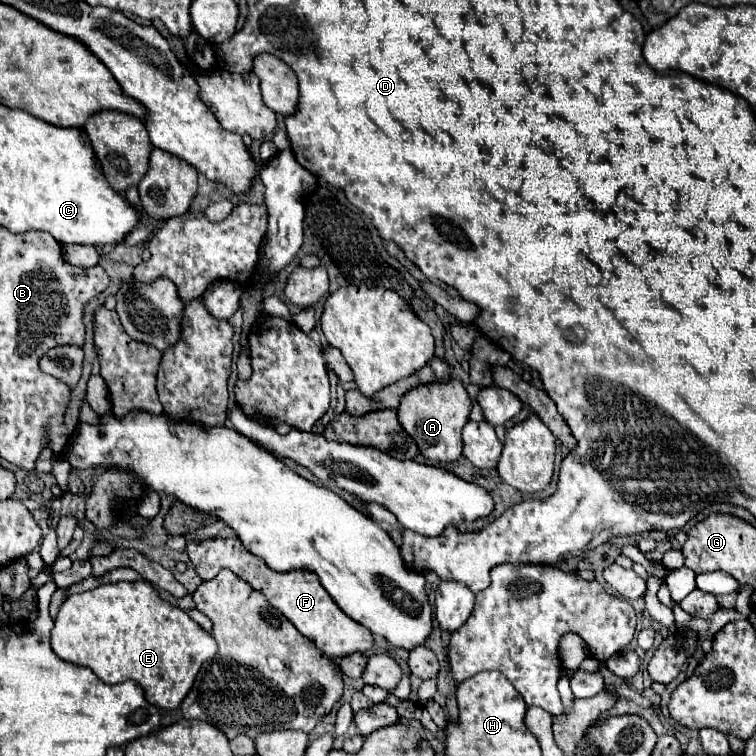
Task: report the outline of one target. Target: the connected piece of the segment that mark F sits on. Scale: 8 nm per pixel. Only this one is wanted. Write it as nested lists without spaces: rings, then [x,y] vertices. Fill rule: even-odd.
[[[217,538],[217,540],[203,540],[203,542],[189,542],[187,544],[189,558],[197,570],[197,574],[203,580],[211,580],[219,570],[229,568],[239,578],[251,584],[257,592],[261,592],[267,602],[285,614],[285,618],[291,620],[291,624],[309,640],[317,644],[317,648],[327,654],[327,658],[343,658],[355,652],[367,652],[373,646],[373,636],[367,628],[363,628],[359,622],[351,620],[337,604],[335,600],[325,592],[319,578],[313,572],[307,570],[295,570],[287,574],[271,572],[263,560],[253,556],[243,548],[243,544],[237,538]]]

